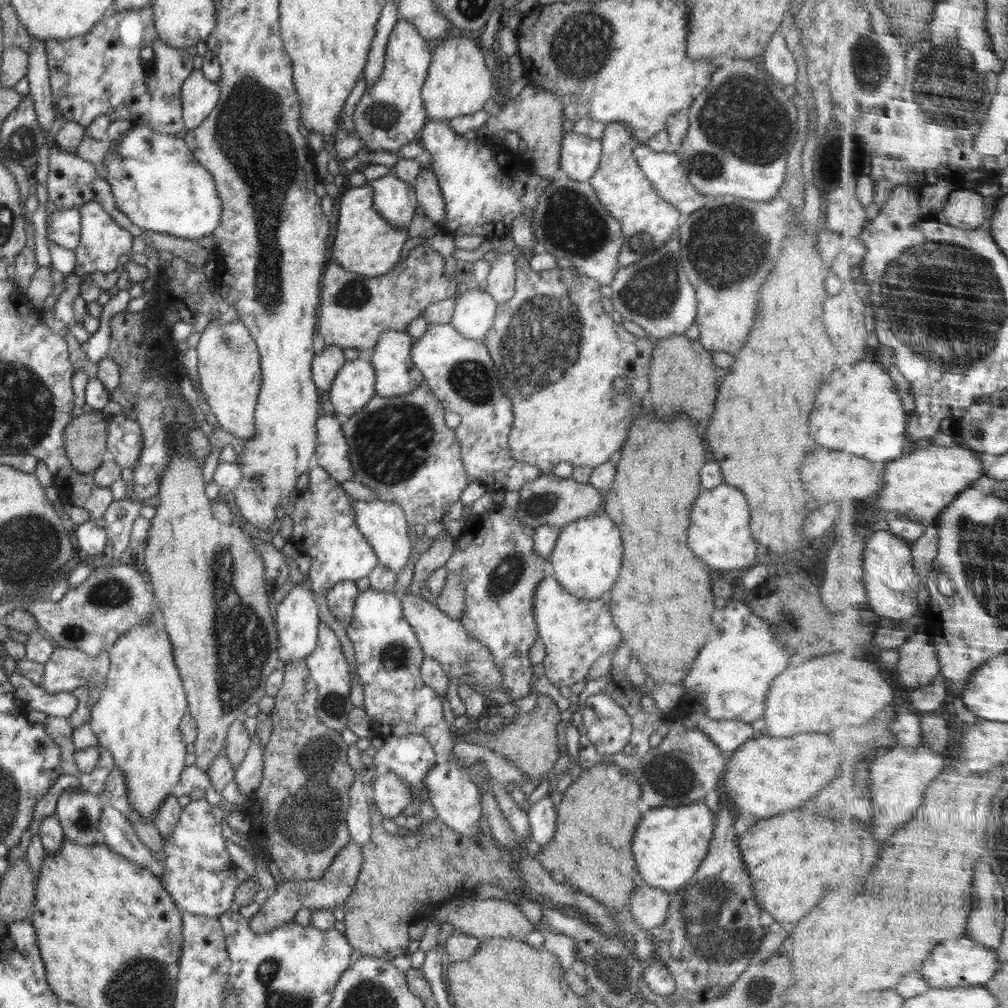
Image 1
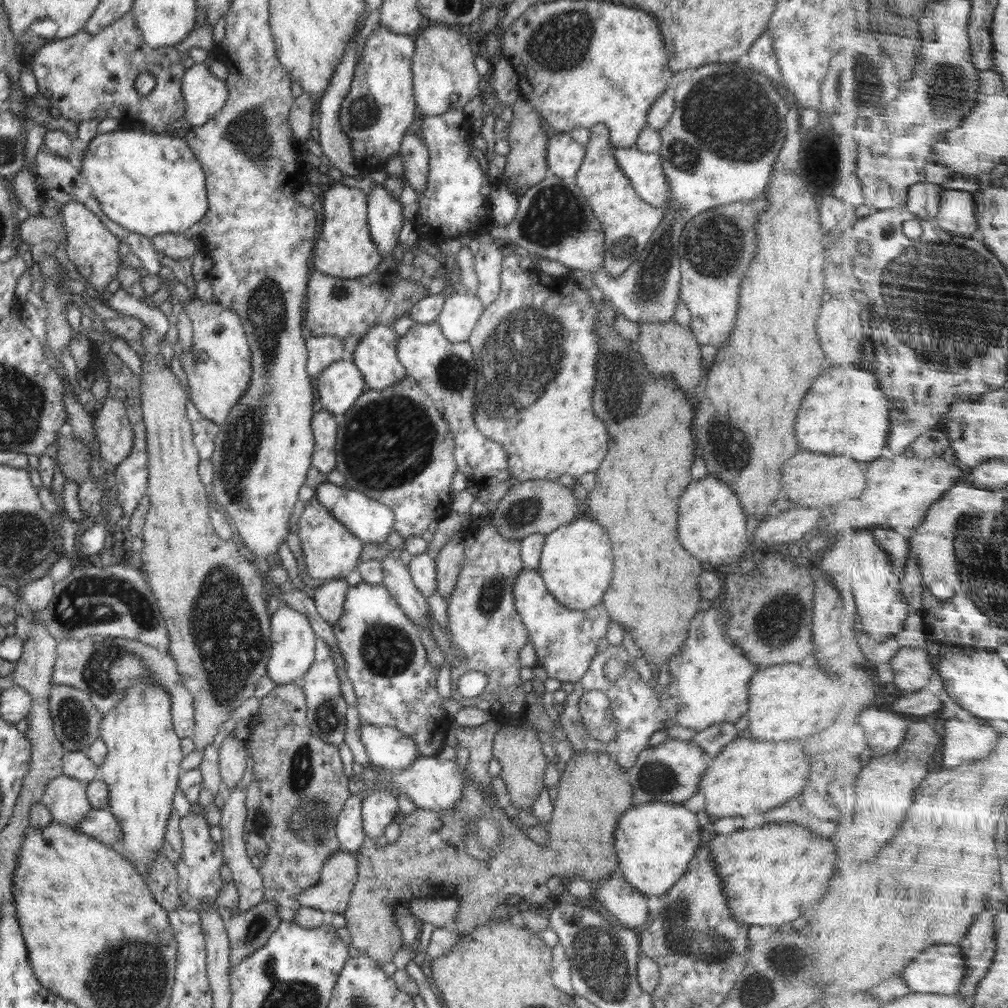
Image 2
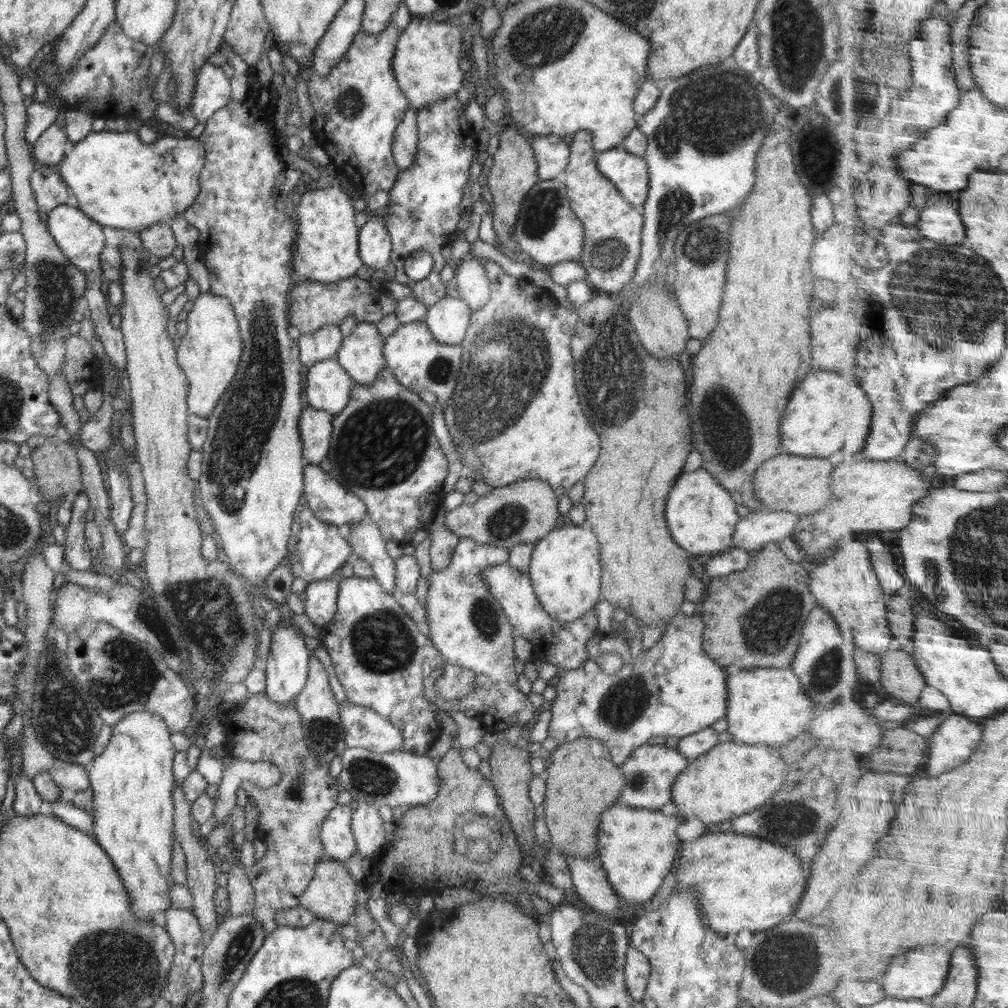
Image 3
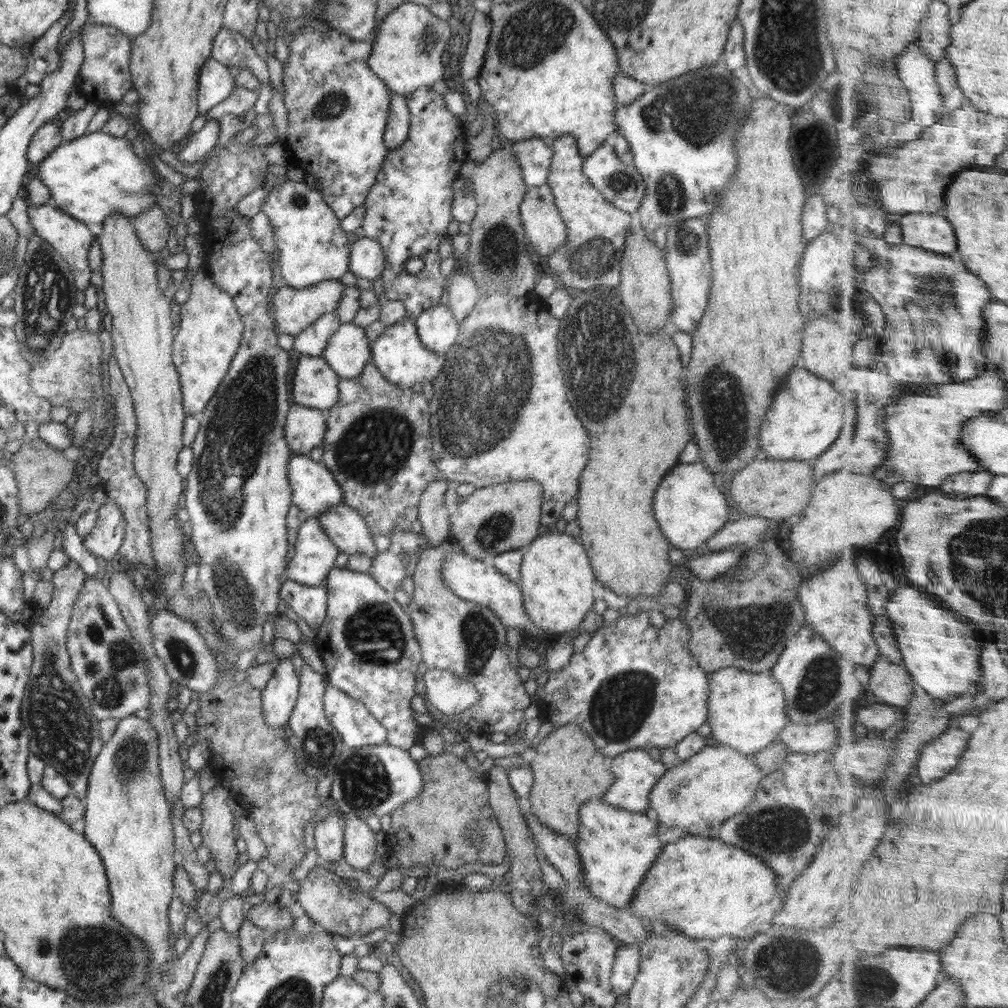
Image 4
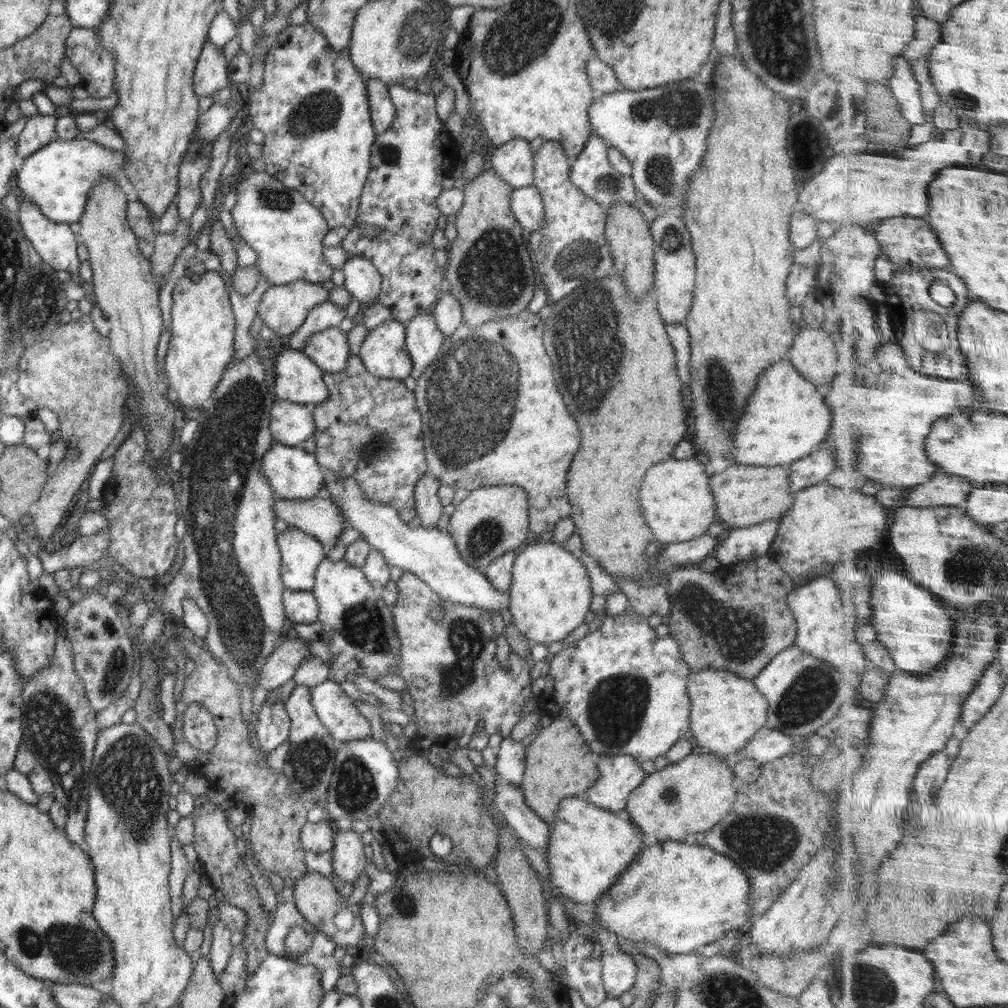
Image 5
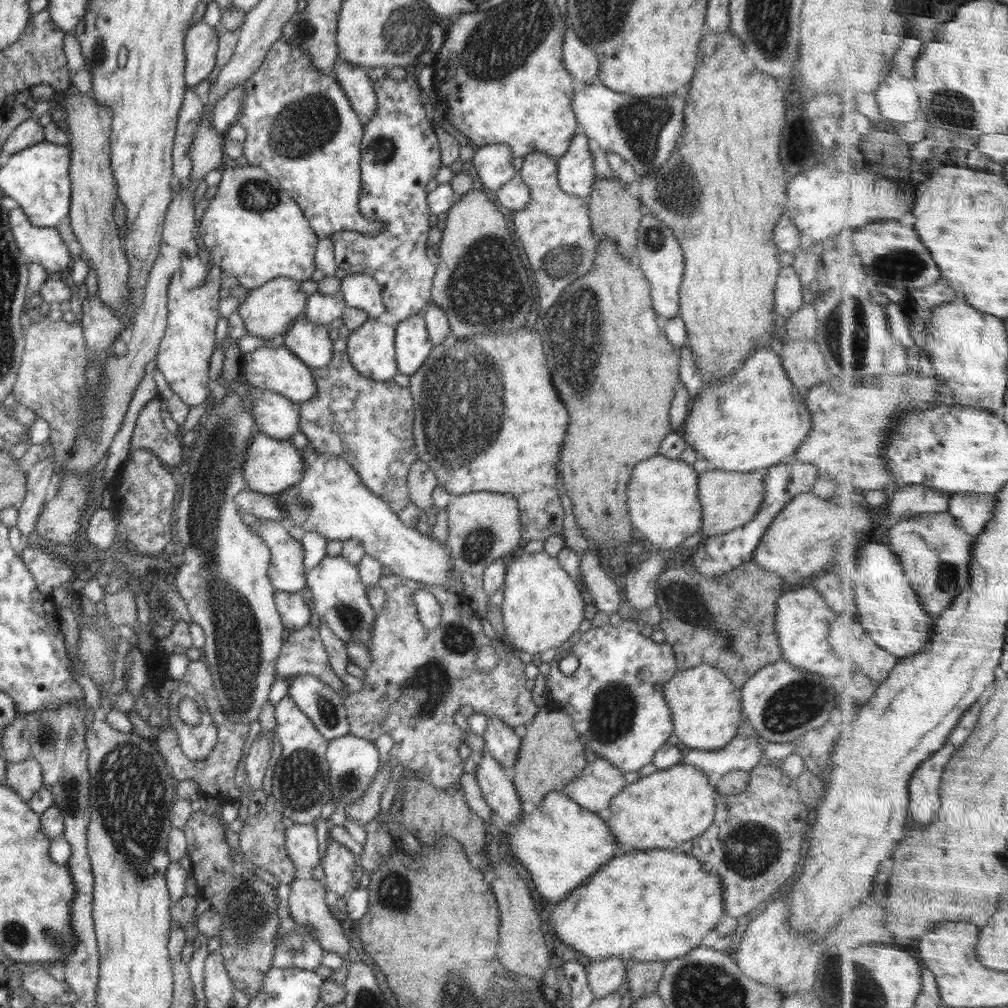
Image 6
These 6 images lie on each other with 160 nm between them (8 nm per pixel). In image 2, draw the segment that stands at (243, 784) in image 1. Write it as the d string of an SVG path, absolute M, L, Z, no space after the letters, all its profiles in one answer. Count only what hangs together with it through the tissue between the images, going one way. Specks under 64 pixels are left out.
M238 787L232 788L232 791L225 794L226 803L222 808L222 820L220 820L220 829L222 829L222 857L224 863L230 869L232 874L232 883L236 885L239 894L239 906L243 911L252 908L260 901L264 900L264 885L263 878L259 870L254 868L251 859L246 852L246 843L244 841L244 821L247 818L247 809L245 806L247 798L247 788Z

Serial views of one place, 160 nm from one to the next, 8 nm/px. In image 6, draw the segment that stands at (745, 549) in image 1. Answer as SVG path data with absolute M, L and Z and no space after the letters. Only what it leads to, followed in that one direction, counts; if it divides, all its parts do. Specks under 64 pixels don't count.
M661 455L636 464L626 494L628 514L640 539L648 540L661 550L668 550L683 543L688 536L700 532L703 518L698 498L698 475L692 464Z

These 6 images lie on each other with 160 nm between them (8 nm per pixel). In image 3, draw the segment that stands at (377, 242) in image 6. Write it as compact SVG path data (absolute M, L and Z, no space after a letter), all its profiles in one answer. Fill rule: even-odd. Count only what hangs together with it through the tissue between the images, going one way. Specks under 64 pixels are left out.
M455 95L443 99L416 110L418 146L415 161L409 169L401 169L397 174L389 190L388 215L381 216L392 243L391 260L396 266L393 278L400 284L408 284L411 297L424 307L433 306L446 296L440 271L448 261L440 250L456 239L456 226L462 214L462 188L466 187L477 146L477 134L464 117L462 102ZM415 250L426 251L433 258L432 272L422 280L412 280L404 270L404 259Z

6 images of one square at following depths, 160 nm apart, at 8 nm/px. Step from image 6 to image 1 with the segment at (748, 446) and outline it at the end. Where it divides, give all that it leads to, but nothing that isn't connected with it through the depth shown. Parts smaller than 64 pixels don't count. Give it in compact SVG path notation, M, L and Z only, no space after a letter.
M864 360L854 368L836 368L834 374L830 374L830 378L820 386L810 414L810 430L818 446L846 454L854 452L874 462L882 460L888 463L910 452L912 440L907 435L908 421L908 412L898 395L894 378L882 364Z

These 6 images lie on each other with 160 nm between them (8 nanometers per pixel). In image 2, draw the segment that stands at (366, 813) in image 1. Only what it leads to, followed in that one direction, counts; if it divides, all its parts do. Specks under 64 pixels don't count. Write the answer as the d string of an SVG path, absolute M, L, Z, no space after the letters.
M366 794L351 795L344 804L336 822L336 834L340 851L355 854L362 848L364 829L362 829L362 802Z

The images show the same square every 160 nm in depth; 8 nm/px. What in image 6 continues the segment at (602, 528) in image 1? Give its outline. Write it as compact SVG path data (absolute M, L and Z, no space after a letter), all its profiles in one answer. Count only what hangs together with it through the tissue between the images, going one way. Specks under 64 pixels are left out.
M544 550L536 554L519 551L508 560L504 582L504 600L501 606L505 637L511 639L511 644L517 648L516 650L528 652L531 655L567 646L568 639L576 630L579 630L580 622L585 618L585 603L578 590L577 580L563 569L557 557L548 556Z

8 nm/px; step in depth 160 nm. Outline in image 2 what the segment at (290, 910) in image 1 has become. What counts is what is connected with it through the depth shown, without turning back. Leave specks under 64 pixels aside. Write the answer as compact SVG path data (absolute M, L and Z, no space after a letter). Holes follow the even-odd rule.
M339 851L324 862L319 881L305 888L297 898L302 907L343 914L357 881L354 854ZM262 900L252 908L233 914L225 923L230 943L231 968L258 950L281 924L277 902Z

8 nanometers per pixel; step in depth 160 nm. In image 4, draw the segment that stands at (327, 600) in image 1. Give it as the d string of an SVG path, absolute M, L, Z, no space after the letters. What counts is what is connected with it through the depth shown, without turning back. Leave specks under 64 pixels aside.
M286 579L280 588L280 598L314 631L326 618L327 593L322 586L303 586L290 579Z

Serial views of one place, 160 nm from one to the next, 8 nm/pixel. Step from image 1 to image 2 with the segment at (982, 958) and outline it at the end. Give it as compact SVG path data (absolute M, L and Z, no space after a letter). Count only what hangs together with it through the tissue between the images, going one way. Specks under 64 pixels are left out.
M958 944L932 946L904 970L904 980L914 993L956 994L962 988L970 966L967 955Z

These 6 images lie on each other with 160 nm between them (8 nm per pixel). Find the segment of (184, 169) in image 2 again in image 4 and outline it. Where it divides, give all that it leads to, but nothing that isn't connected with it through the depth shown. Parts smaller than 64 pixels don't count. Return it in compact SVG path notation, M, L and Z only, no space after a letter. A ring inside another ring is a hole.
M209 120L198 132L192 134L183 149L176 151L179 159L185 165L191 165L206 157L218 142L219 128L217 120ZM105 130L86 132L53 148L52 152L38 163L37 177L50 189L50 202L58 210L84 223L96 238L103 232L104 219L114 213L120 213L133 220L144 209L150 208L154 203L157 204L156 194L160 194L161 191L158 187L158 177L153 176L150 167L134 153L132 143L124 137L114 137Z

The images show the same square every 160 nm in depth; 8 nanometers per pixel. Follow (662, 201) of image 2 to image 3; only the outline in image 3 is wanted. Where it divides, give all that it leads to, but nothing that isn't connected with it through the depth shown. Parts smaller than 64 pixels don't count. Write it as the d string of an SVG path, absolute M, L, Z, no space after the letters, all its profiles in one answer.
M616 147L602 151L595 158L598 170L620 191L622 198L635 207L640 213L647 201L649 191L649 174L647 162L642 155L630 154L626 149Z

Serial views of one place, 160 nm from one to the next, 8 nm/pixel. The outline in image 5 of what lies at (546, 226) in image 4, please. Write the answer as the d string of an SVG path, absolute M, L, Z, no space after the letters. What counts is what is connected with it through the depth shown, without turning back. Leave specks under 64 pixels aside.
M537 186L514 189L511 194L511 209L523 229L538 230L544 222L544 203Z

